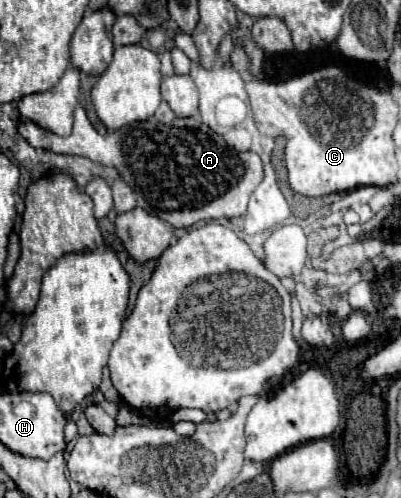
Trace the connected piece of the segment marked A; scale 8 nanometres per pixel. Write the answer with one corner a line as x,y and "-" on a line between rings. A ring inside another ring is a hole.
79,105
75,107
75,127
69,137
59,137
31,121
21,121
19,133
31,147
81,155
101,165
115,167
137,193
137,205
173,227
191,227
205,219
245,215
251,193
263,181
263,163
257,153
239,153
227,147
221,135
193,117
173,119
169,125
151,117
133,127
123,127
117,133
99,135
89,123
85,109

